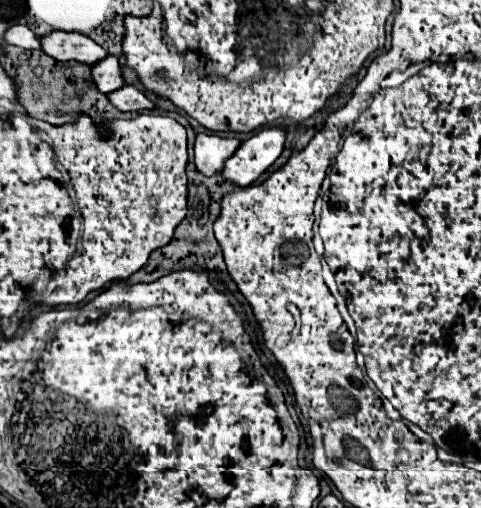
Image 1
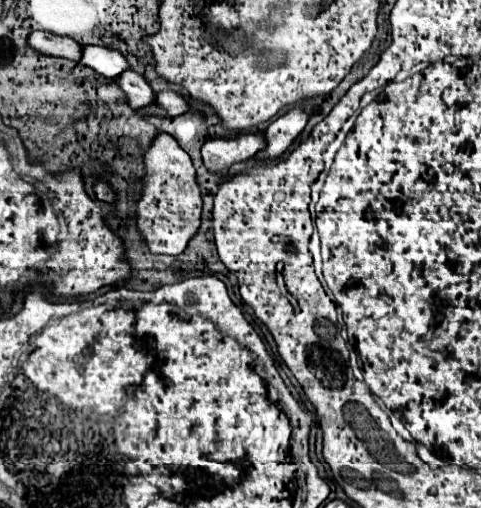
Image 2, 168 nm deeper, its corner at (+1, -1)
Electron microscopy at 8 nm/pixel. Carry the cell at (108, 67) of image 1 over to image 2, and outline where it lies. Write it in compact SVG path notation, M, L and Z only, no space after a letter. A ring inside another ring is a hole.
M132 69L122 71L114 79L114 83L124 91L124 95L128 97L128 105L132 109L140 109L140 107L152 103L154 97L156 97L156 93L150 89L146 79L142 75L138 75L136 71L132 71Z

